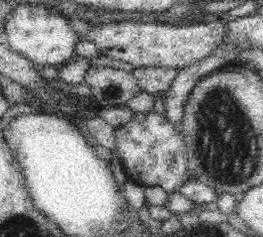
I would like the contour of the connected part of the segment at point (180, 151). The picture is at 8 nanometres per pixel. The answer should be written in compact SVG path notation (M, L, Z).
M134 113L132 119L115 130L117 141L116 152L124 161L123 169L128 180L135 184L162 186L169 193L182 188L188 180L187 149L180 126L170 123L164 115L150 113Z

